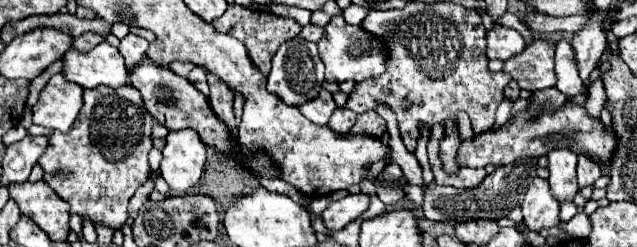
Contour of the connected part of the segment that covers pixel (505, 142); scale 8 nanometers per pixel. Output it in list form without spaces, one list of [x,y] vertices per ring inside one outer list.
[[[566,100],[566,106],[562,106],[562,110],[556,110],[554,114],[542,114],[542,118],[534,118],[534,122],[530,122],[530,118],[526,118],[526,110],[522,110],[514,116],[514,120],[508,120],[504,126],[474,134],[470,140],[462,140],[456,162],[458,166],[468,168],[484,168],[486,164],[502,168],[520,158],[546,156],[552,148],[574,150],[574,154],[584,154],[596,164],[610,168],[610,162],[614,160],[614,154],[618,150],[618,136],[612,126],[604,126],[600,118],[592,118],[582,104]]]

